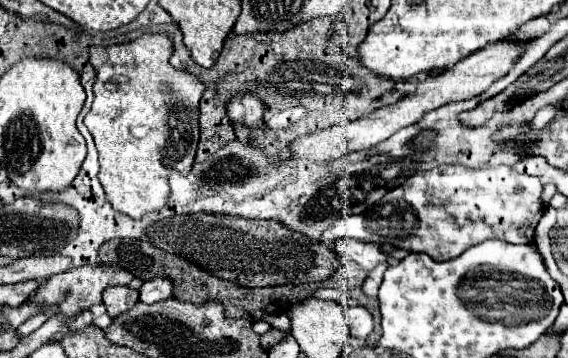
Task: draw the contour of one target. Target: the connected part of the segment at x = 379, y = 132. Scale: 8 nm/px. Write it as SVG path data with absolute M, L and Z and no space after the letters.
M498 41L498 43L490 43L484 49L480 49L478 53L472 53L470 57L458 61L456 65L448 67L444 73L440 75L430 75L426 79L422 79L414 91L406 93L398 103L382 107L370 115L364 115L360 119L354 119L350 123L340 123L340 125L332 125L328 129L322 131L314 131L306 137L300 137L292 143L292 153L296 157L306 157L312 161L334 161L346 153L352 151L364 151L368 149L368 145L378 145L378 141L382 143L384 139L388 139L390 135L394 135L396 131L400 131L402 127L414 125L418 123L428 111L438 109L450 101L462 101L462 99L470 99L476 97L478 93L482 93L482 89L488 89L496 79L504 77L510 69L510 65L514 63L514 57L518 57L518 49L522 45L520 43L508 43L508 41Z

